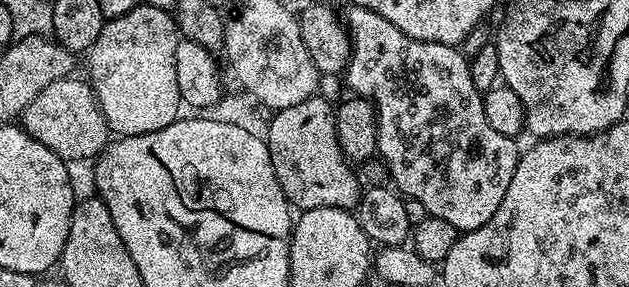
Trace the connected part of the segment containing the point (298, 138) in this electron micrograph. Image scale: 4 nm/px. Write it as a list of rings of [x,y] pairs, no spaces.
[[[312,97],[270,117],[271,124],[265,130],[269,157],[273,161],[273,173],[277,173],[277,181],[292,208],[300,212],[318,207],[358,208],[361,186],[355,176],[356,168],[339,144],[333,103]]]

